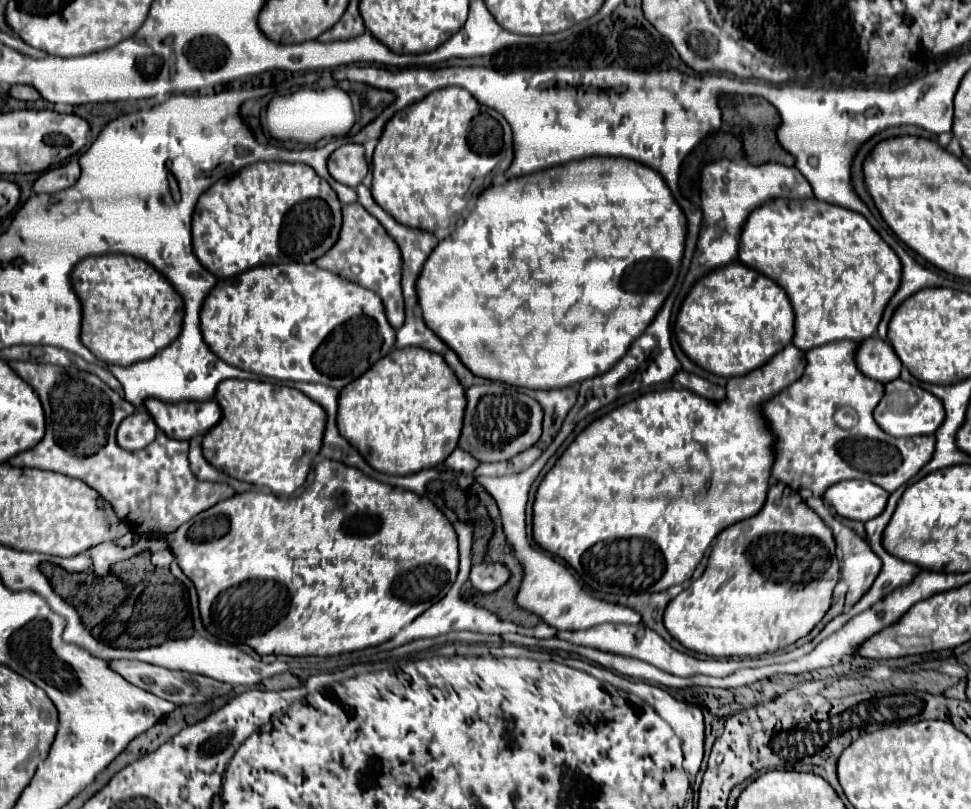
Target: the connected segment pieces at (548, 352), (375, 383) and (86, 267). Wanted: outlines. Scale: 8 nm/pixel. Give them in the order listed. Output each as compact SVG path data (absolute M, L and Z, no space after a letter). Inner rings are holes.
M593 156L567 162L529 176L511 178L505 184L487 188L477 198L475 208L471 210L463 226L455 228L445 240L441 240L433 250L433 256L429 256L429 260L425 262L425 268L421 268L421 276L417 278L415 284L417 304L421 306L425 324L443 342L447 342L449 348L453 348L453 352L457 352L459 360L475 376L533 390L553 390L573 386L577 382L599 376L609 368L613 368L613 364L617 364L617 360L621 360L621 356L629 350L633 340L637 340L637 336L641 336L641 332L645 332L645 328L651 324L653 316L659 312L661 304L669 296L677 280L685 248L685 234L687 234L685 214L673 200L671 190L667 188L663 178L655 170L627 158Z
M401 348L389 352L389 356L377 360L369 372L361 374L349 388L339 392L337 428L353 448L365 456L377 472L385 474L415 474L423 468L433 468L445 462L445 458L457 448L457 440L465 414L465 388L453 376L453 370L435 352L423 348Z
M103 254L83 258L71 272L71 286L83 308L81 342L95 354L97 360L105 364L129 366L139 360L147 360L155 356L161 348L169 346L181 332L185 314L183 300L169 284L169 280L145 260L127 254Z

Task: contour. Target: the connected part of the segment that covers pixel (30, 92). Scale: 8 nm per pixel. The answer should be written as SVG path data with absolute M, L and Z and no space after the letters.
M15 84L15 86L9 88L9 96L15 98L15 100L25 100L25 102L39 100L39 94L37 94L35 88L31 88L31 86L19 86L19 84Z

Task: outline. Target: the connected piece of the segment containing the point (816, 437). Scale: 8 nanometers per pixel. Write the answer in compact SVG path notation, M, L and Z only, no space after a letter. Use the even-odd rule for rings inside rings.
M841 340L809 350L803 376L763 404L761 414L775 436L777 454L771 484L783 482L795 492L807 488L815 496L823 496L829 486L859 478L893 492L931 460L935 436L897 440L873 424L873 408L881 400L883 384L859 372L855 364L857 346L853 340Z

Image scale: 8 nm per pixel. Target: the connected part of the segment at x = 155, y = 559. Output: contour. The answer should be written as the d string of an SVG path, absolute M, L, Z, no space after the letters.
M155 550L155 552L151 554L151 562L153 562L153 566L163 566L163 568L167 568L167 566L173 562L173 554L171 554L169 550Z

